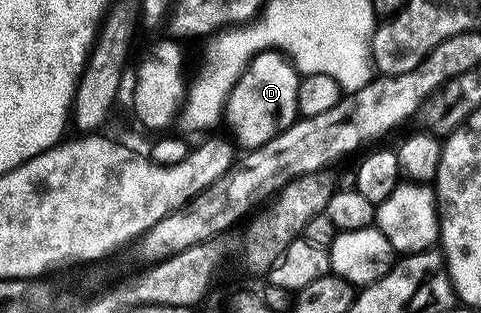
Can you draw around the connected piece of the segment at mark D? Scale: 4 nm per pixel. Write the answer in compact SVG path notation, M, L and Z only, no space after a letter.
M260 53L249 61L244 73L228 92L222 114L223 124L232 132L231 140L244 149L260 149L271 146L280 132L291 130L298 120L298 83L301 74L283 53Z

